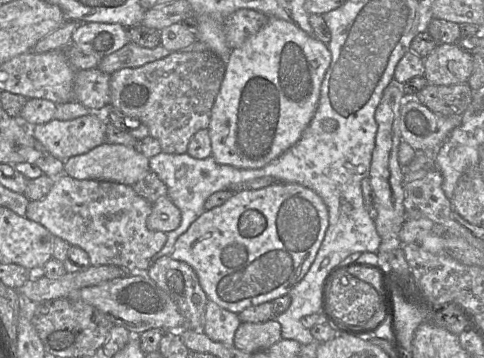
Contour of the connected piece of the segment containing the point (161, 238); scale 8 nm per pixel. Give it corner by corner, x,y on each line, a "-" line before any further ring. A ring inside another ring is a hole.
65,174
56,178
50,192
41,200
29,201
25,217
49,230
71,246
82,248
89,256
92,266
114,265
127,272
146,272
153,256
164,246
167,234
147,227
152,203
139,196
130,185
104,180
79,180

